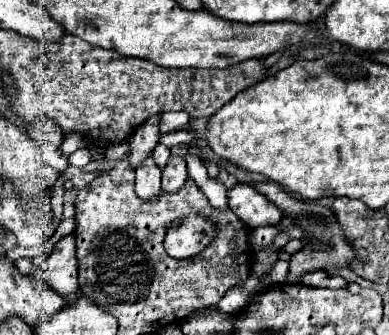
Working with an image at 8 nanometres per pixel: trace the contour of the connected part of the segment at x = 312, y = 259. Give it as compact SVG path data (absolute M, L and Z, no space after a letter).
M265 182L265 184L255 184L255 188L265 194L275 206L279 206L279 210L283 212L283 216L287 216L295 226L299 226L305 232L303 248L299 252L295 252L289 260L289 284L299 282L299 276L311 270L319 270L319 268L341 268L341 266L349 266L355 258L357 258L357 250L353 248L353 244L347 240L345 230L341 228L335 212L327 206L321 204L313 204L307 200L297 200L293 196L289 196L285 190L279 190L279 186L275 182Z

